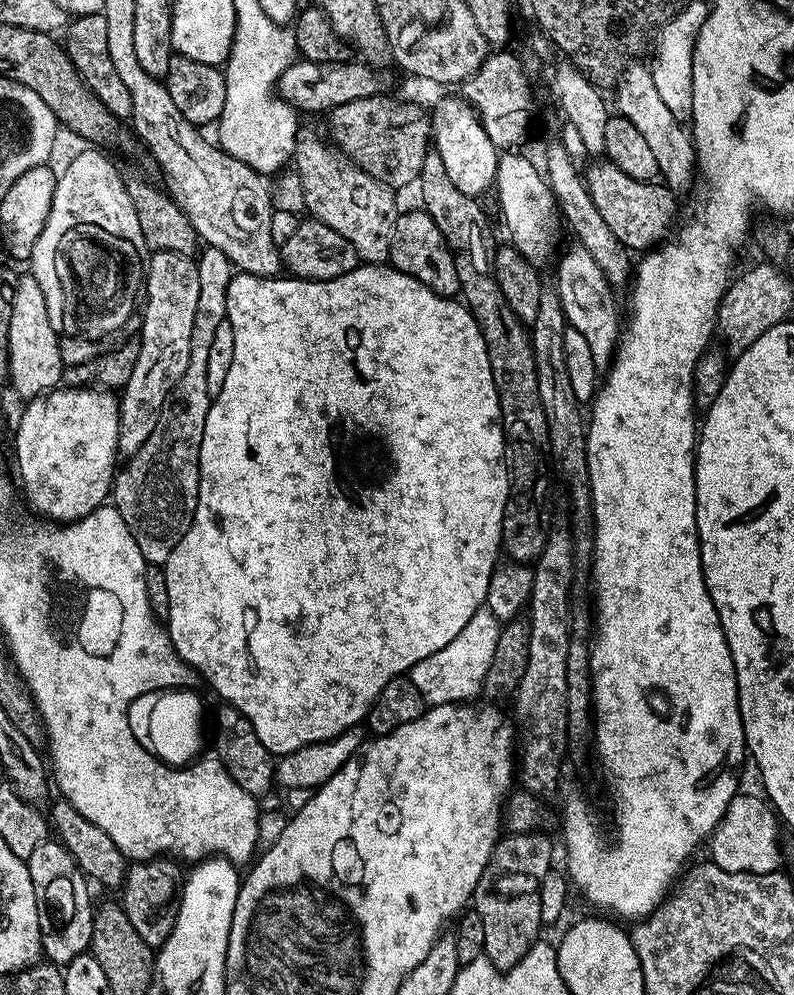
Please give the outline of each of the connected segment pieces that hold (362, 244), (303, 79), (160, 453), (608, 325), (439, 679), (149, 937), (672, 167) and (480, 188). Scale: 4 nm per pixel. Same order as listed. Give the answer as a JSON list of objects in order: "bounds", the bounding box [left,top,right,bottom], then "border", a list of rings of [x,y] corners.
[{"bounds":[294,135,398,264],"border":[[[301,135],[297,142],[294,157],[294,168],[299,173],[302,190],[304,191],[304,207],[307,215],[313,220],[326,222],[332,230],[338,230],[350,246],[358,253],[361,261],[370,264],[383,264],[387,261],[390,250],[390,234],[394,230],[394,222],[398,215],[393,189],[378,182],[366,170],[362,170],[348,157],[345,152],[333,146],[327,139],[320,136]]]},{"bounds":[275,58,385,114],"border":[[[297,58],[278,78],[275,91],[300,114],[305,112],[327,114],[333,108],[346,106],[346,102],[354,102],[357,98],[379,96],[385,91],[384,76],[380,73],[383,71],[377,70],[367,62],[352,63],[319,64],[313,60]]]},{"bounds":[111,247,234,564],"border":[[[205,247],[199,253],[196,265],[198,266],[198,310],[194,310],[194,330],[190,330],[190,362],[186,362],[186,370],[182,374],[182,378],[178,378],[176,385],[172,387],[172,392],[168,396],[168,401],[164,404],[164,413],[160,416],[158,426],[154,426],[154,434],[150,434],[150,438],[146,438],[146,442],[142,442],[142,446],[136,451],[127,461],[125,468],[121,467],[114,478],[111,499],[114,501],[114,506],[118,510],[118,514],[122,514],[122,522],[126,522],[126,526],[130,526],[130,534],[134,534],[134,542],[138,542],[138,550],[142,550],[145,560],[149,564],[163,564],[168,561],[170,554],[174,550],[174,546],[178,546],[178,542],[182,542],[182,538],[186,534],[186,530],[190,530],[192,519],[196,513],[198,506],[198,490],[200,489],[200,443],[202,442],[202,434],[206,426],[206,414],[212,405],[212,395],[210,390],[206,390],[206,361],[210,355],[210,345],[214,343],[214,334],[218,330],[218,326],[226,323],[226,296],[227,290],[234,275],[232,263],[226,258],[226,254],[222,254],[222,250],[217,248]]]},{"bounds":[554,242,622,370],"border":[[[579,242],[573,243],[573,248],[560,260],[556,268],[554,287],[562,302],[564,316],[569,328],[578,330],[582,338],[590,345],[590,354],[594,354],[594,366],[604,370],[612,363],[616,348],[620,344],[622,331],[622,312],[616,309],[616,296],[613,285],[608,283],[606,274],[602,274],[598,262]]]},{"bounds":[410,610,501,705],"border":[[[486,610],[478,611],[470,622],[466,622],[462,634],[458,634],[454,642],[442,646],[438,654],[430,654],[430,658],[422,658],[422,662],[412,667],[410,678],[429,705],[468,702],[475,692],[483,689],[486,670],[490,670],[490,658],[494,658],[494,646],[498,646],[501,627],[501,621],[496,620],[494,614]]]},{"bounds":[122,858,182,950],"border":[[[168,858],[142,860],[127,865],[124,874],[122,893],[122,907],[126,918],[130,918],[130,926],[138,930],[142,942],[156,950],[166,942],[166,938],[174,930],[176,910],[178,907],[178,893],[182,887],[182,876],[176,873],[177,865]]]},{"bounds":[615,62,698,194],"border":[[[633,62],[627,65],[619,76],[620,81],[616,84],[615,111],[630,118],[630,122],[634,122],[634,126],[638,126],[638,130],[646,137],[646,142],[658,162],[663,183],[673,192],[683,194],[691,186],[692,179],[695,176],[697,179],[698,176],[696,147],[692,144],[689,129],[678,118],[674,118],[666,102],[662,102],[658,86],[654,86],[651,67],[647,63],[644,65],[644,62]]]},{"bounds":[430,95,498,197],"border":[[[459,95],[448,96],[431,113],[430,119],[434,131],[434,151],[446,165],[446,174],[454,181],[454,186],[462,190],[462,194],[483,197],[483,192],[493,187],[496,182],[496,165],[498,150],[494,142],[490,142],[490,134],[482,126],[476,109]]]}]

